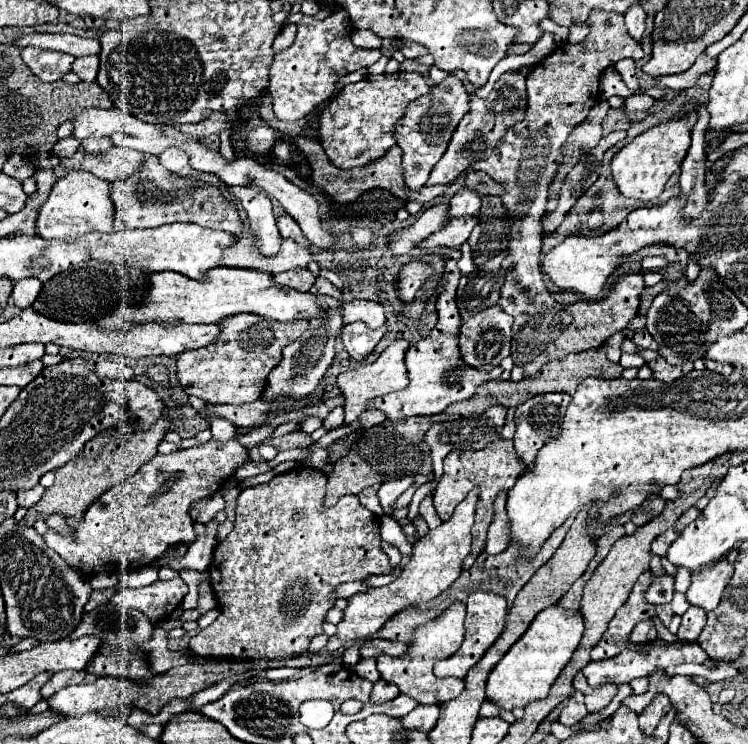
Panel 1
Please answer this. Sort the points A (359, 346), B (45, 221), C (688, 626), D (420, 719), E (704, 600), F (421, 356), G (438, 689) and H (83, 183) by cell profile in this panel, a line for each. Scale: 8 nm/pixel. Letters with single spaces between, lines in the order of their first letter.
A
B H
C
D
E
F
G

